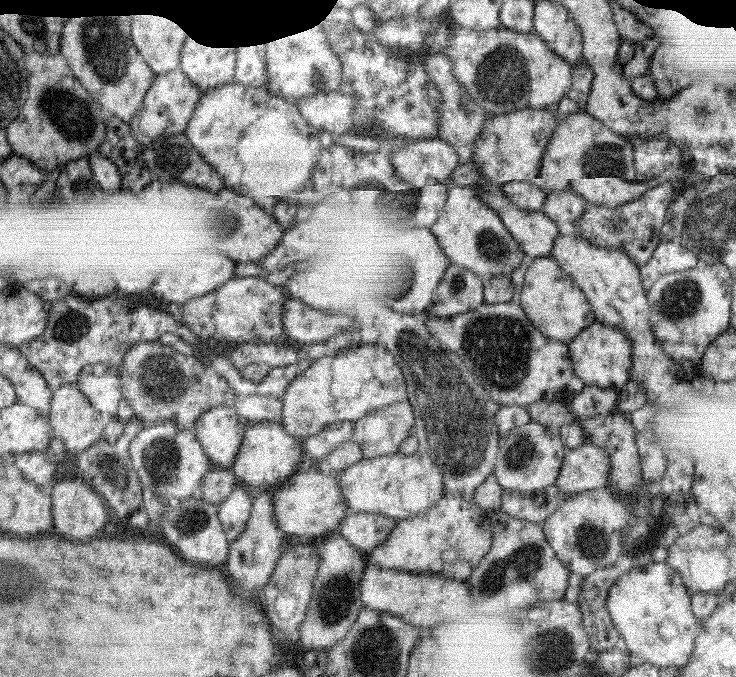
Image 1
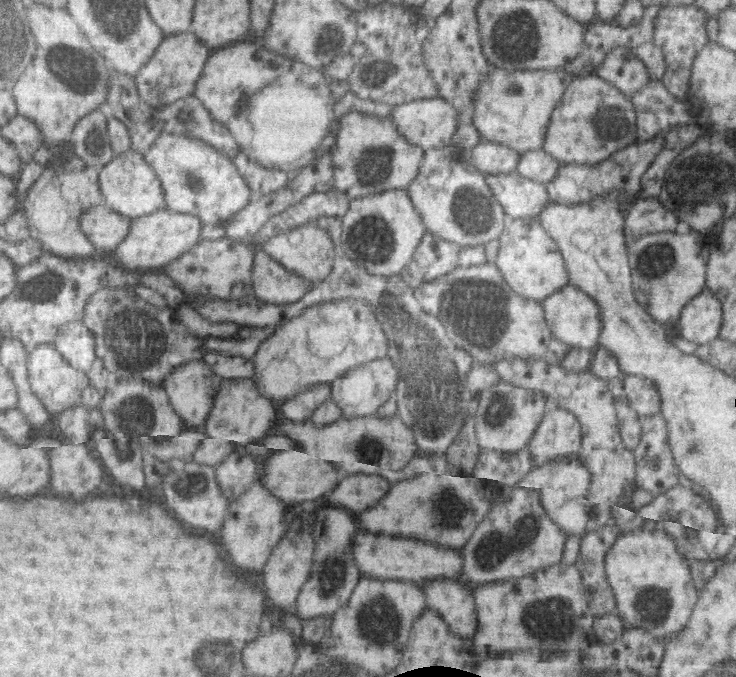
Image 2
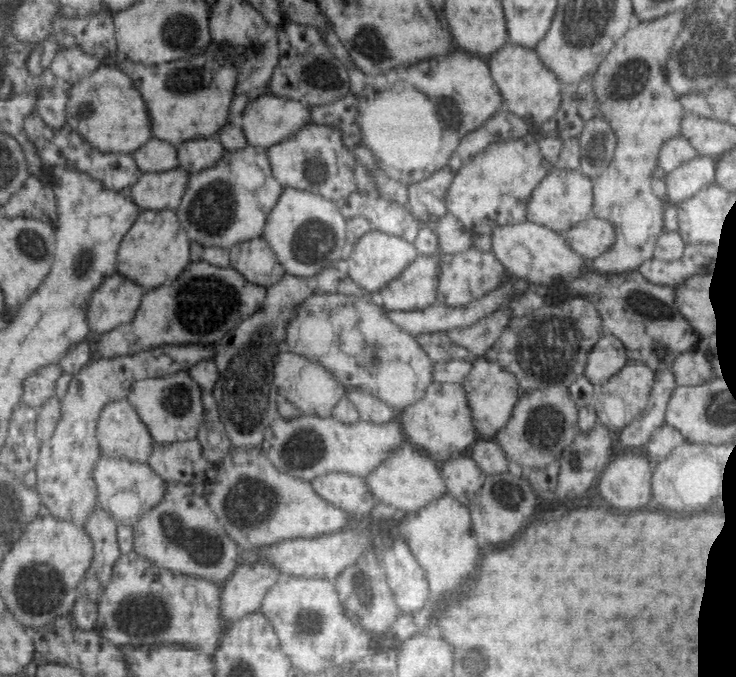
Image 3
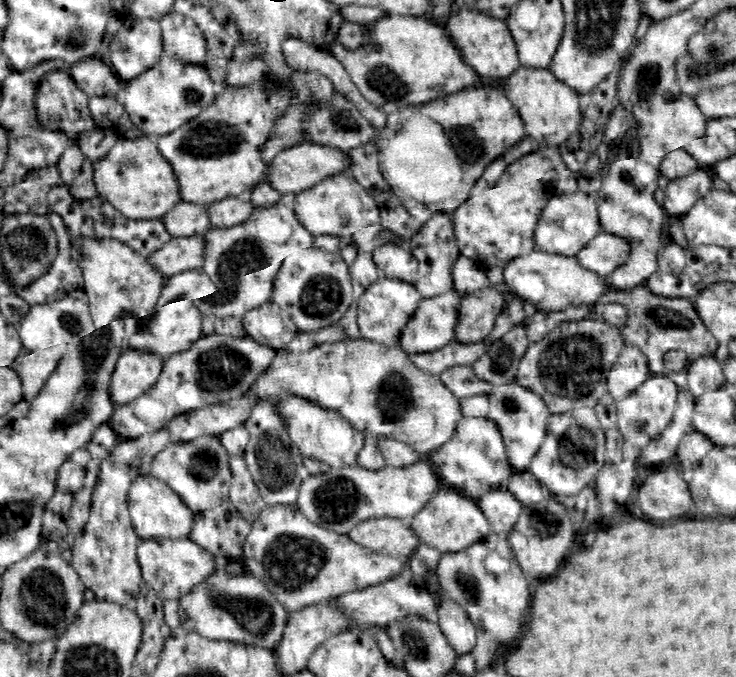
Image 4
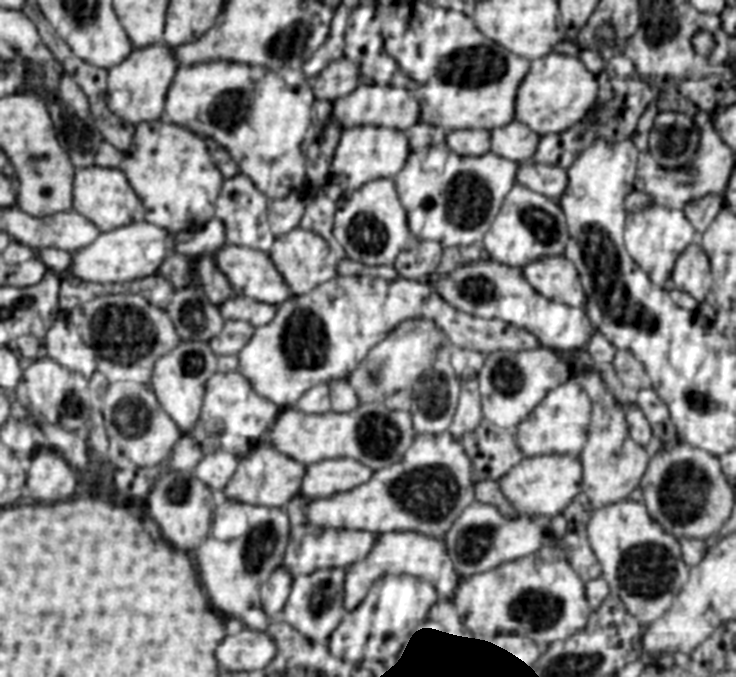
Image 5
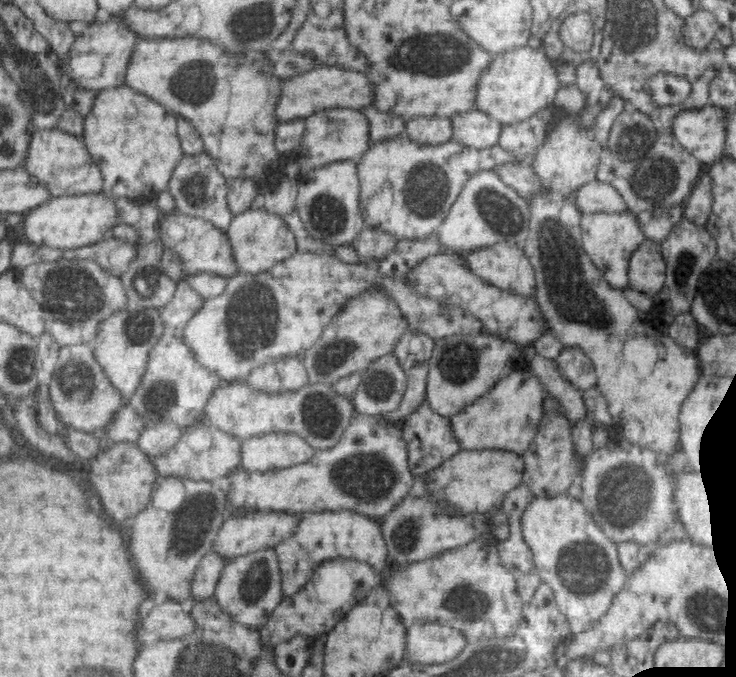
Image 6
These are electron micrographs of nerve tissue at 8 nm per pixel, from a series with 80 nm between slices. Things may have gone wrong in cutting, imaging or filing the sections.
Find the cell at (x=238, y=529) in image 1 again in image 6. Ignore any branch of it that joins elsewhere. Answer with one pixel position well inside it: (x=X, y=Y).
(x=155, y=441)

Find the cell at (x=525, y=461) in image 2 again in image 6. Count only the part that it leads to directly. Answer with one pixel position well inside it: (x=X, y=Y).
(x=430, y=440)

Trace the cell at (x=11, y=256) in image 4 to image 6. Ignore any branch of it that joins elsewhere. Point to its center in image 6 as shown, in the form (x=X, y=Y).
(x=631, y=135)

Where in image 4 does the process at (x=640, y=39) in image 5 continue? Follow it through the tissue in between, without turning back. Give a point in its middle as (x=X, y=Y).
(x=29, y=146)

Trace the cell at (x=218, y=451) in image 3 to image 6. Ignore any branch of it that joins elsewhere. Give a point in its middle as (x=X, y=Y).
(x=417, y=379)

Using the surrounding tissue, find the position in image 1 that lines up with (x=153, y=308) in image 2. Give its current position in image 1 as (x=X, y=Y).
(x=175, y=349)

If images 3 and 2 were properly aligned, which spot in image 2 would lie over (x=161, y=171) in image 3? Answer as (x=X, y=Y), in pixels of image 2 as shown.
(x=527, y=180)

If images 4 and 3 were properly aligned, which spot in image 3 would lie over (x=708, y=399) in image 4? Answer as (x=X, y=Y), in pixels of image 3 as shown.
(x=685, y=394)

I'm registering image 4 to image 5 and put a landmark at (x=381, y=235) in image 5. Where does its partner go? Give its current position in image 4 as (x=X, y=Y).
(x=306, y=302)

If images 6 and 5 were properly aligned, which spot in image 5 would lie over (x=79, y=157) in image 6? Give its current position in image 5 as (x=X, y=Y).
(x=118, y=193)

